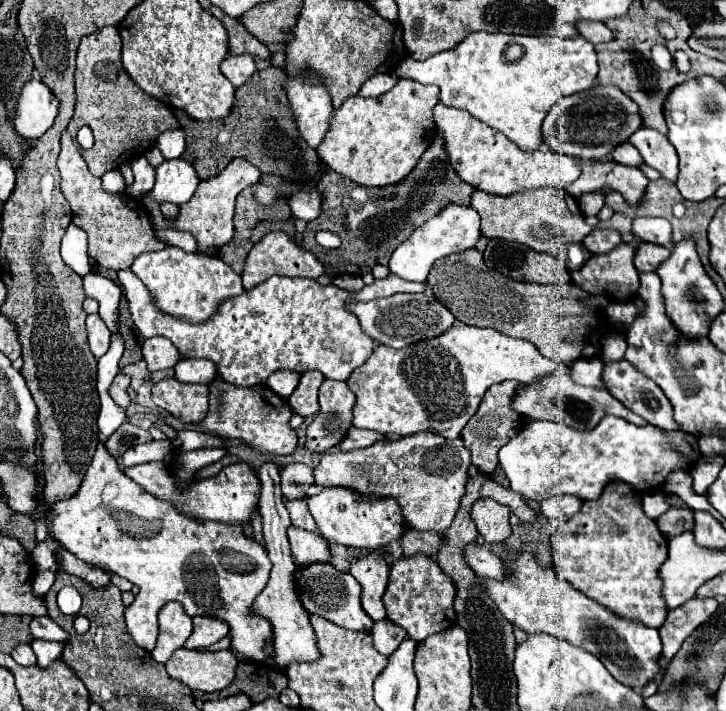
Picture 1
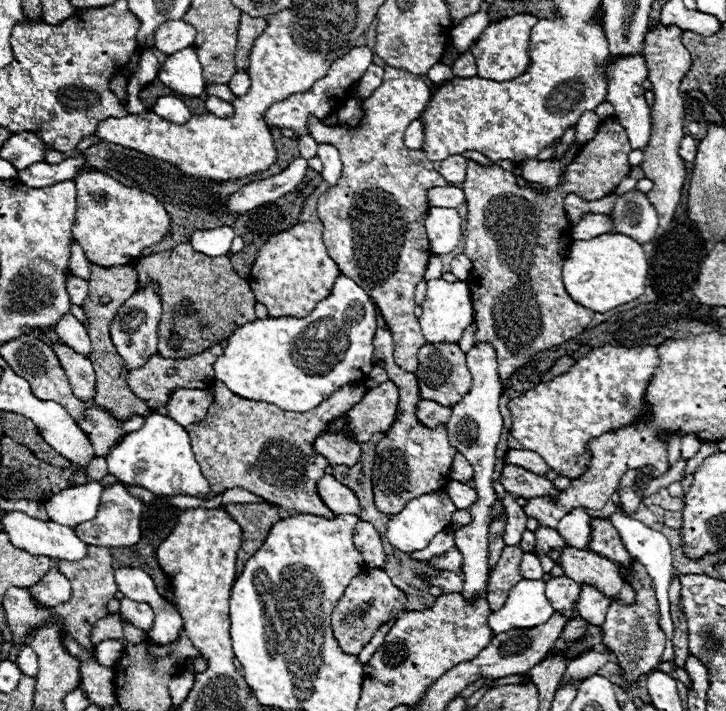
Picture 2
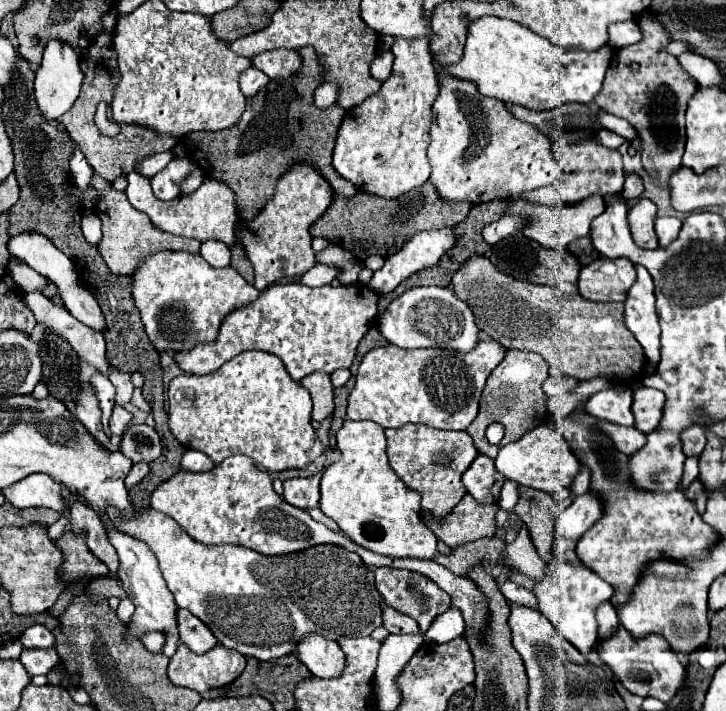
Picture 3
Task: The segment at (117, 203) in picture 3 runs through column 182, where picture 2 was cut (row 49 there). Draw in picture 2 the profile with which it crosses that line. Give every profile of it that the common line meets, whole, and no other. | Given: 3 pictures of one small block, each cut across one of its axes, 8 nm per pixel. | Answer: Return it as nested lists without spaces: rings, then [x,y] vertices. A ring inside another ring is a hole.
[[[242,12],[240,18],[240,28],[238,28],[238,44],[236,44],[236,68],[238,70],[246,70],[248,68],[248,58],[250,58],[250,50],[252,50],[252,42],[264,32],[266,28],[266,20],[264,18],[254,18]]]

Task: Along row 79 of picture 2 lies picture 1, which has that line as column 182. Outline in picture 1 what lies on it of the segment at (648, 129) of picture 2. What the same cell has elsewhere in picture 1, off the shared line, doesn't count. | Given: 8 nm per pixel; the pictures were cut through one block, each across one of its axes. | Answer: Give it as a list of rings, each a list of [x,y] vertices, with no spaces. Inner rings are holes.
[[[166,602],[158,612],[158,622],[160,634],[156,648],[152,650],[152,658],[156,662],[166,662],[192,634],[192,618],[178,602]]]

